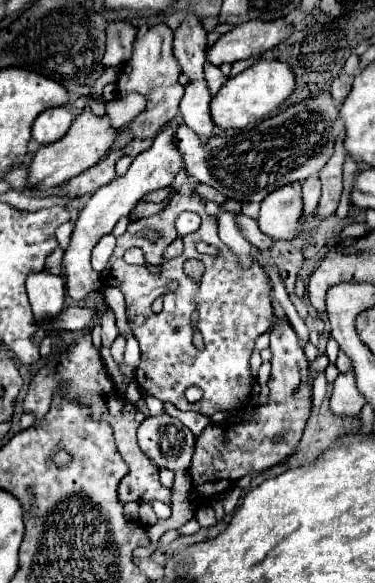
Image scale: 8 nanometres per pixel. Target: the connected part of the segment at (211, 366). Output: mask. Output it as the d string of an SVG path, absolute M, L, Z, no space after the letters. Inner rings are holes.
M177 192L171 198L169 206L161 214L131 222L127 232L117 238L115 252L109 258L109 270L111 270L109 278L111 278L111 282L107 282L107 284L113 284L123 292L125 302L127 302L127 316L131 320L131 328L135 332L135 338L139 340L139 346L141 346L141 364L137 366L137 372L135 372L135 380L137 380L139 388L143 392L149 392L151 396L159 398L161 402L175 404L175 408L179 408L179 410L195 410L195 412L199 412L203 416L213 416L219 410L239 412L249 404L249 394L251 394L251 388L255 384L255 378L251 374L249 358L251 358L255 340L265 330L271 328L273 318L275 318L275 310L273 310L273 302L271 302L271 282L269 282L267 272L261 268L261 264L257 260L253 260L253 264L247 270L239 264L237 256L219 240L219 236L217 236L217 220L215 220L215 216L209 216L205 212L205 204L207 202L201 196L197 196L195 192ZM183 210L197 212L201 216L201 228L197 232L193 232L193 234L183 236L183 254L179 258L167 260L167 258L163 258L163 252L173 240L179 238L179 234L175 230L175 218ZM143 228L155 228L155 230L159 230L163 234L163 238L157 240L157 242L147 242L147 240L135 236L137 230L143 230ZM197 242L207 242L207 244L217 246L219 256L205 256L205 254L195 252ZM133 246L139 246L143 250L143 256L145 256L143 266L131 266L131 264L127 264L123 260L125 250L133 248ZM189 258L197 258L197 260L201 260L205 264L205 272L203 272L201 280L191 280L189 276L183 274L183 262L189 260ZM149 266L157 266L159 274L153 274L149 270ZM171 280L179 282L179 286L173 292L163 294L163 310L159 314L153 314L151 312L153 300L159 298L159 290L169 290ZM189 386L201 388L203 390L203 400L199 400L195 404L187 402L185 400L185 390Z

